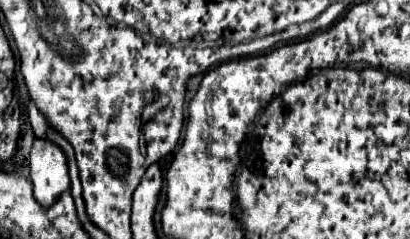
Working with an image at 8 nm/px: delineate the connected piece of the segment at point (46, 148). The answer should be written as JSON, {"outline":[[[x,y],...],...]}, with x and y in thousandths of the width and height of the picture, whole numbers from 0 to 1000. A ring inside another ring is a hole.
{"outline":[[[85,586],[71,661],[76,762],[85,837],[120,870],[139,845],[139,828],[168,795],[168,728],[163,728],[163,661],[144,628],[144,611],[115,586]]]}

